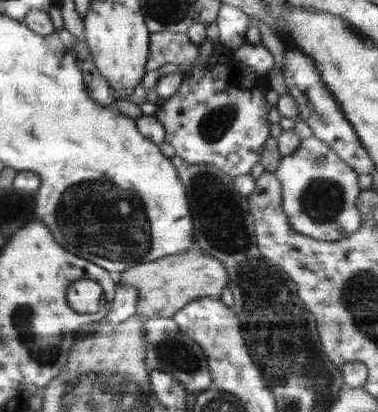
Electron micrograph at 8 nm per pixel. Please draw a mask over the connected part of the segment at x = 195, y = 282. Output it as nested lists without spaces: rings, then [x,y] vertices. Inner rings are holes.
[[[189,250],[153,262],[136,264],[117,274],[116,280],[119,285],[137,287],[136,313],[153,319],[172,318],[180,308],[203,297],[220,298],[223,289],[228,286],[229,277],[220,260]]]

